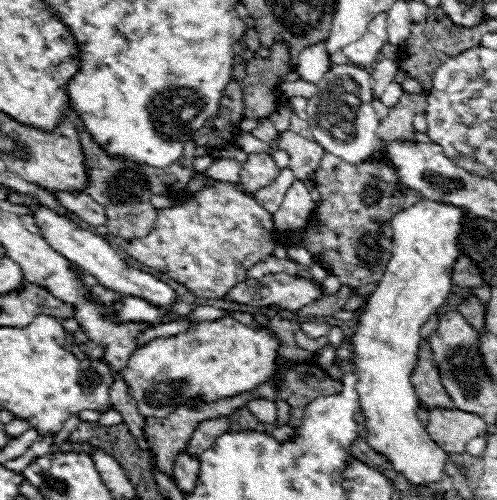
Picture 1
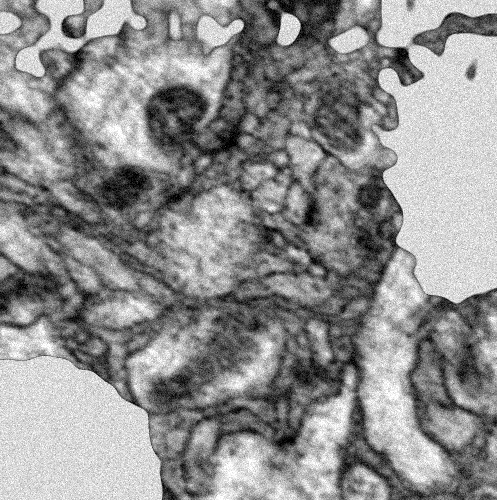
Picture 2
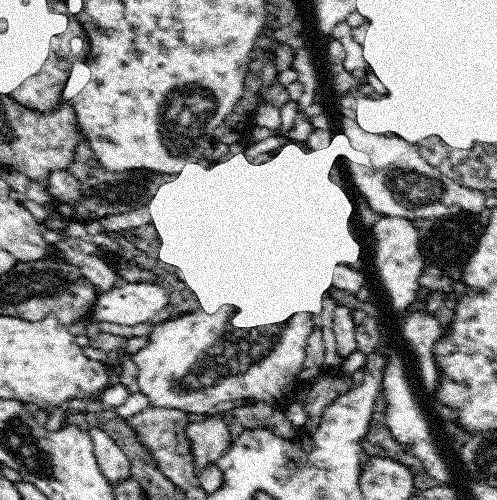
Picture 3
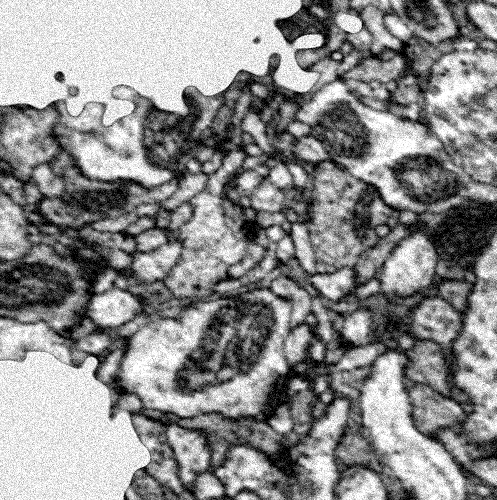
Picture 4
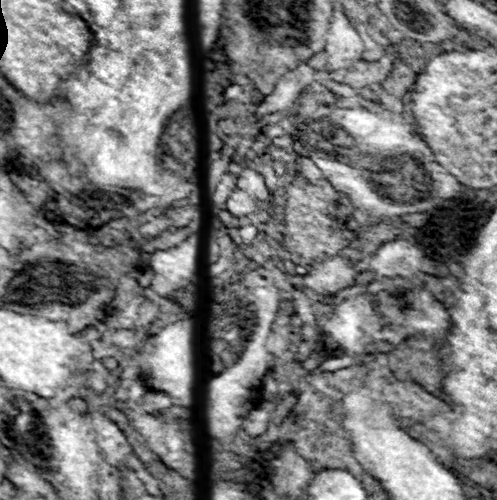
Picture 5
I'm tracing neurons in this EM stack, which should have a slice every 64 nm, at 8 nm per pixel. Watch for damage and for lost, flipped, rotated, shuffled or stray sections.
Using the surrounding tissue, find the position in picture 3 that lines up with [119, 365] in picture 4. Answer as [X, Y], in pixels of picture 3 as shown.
[130, 361]

